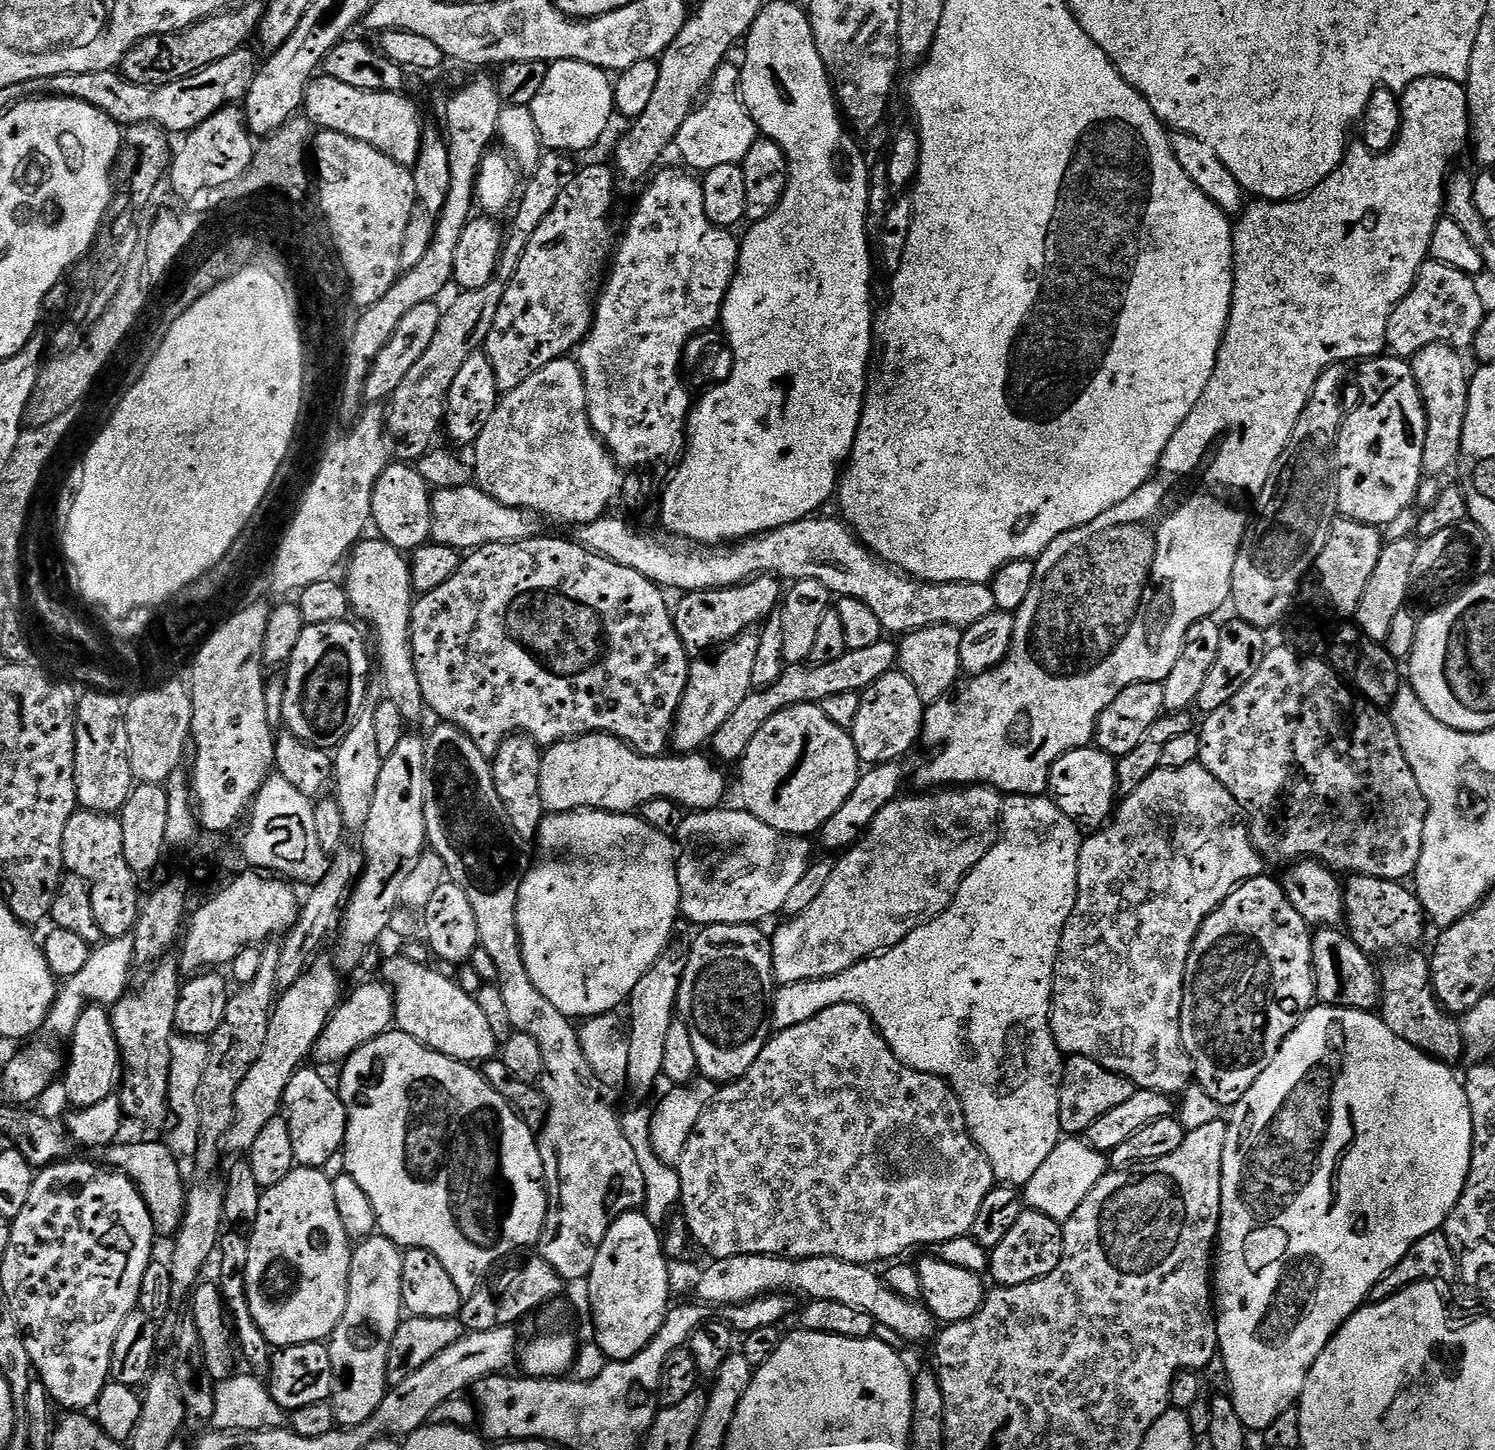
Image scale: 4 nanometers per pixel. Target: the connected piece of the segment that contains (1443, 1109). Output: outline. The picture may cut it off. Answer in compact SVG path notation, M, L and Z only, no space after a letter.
M1313 1006L1312 1009L1300 1019L1296 1029L1282 1042L1278 1054L1274 1054L1274 1062L1270 1062L1270 1066L1266 1066L1266 1070L1262 1070L1258 1082L1254 1082L1254 1086L1250 1086L1250 1090L1246 1090L1244 1097L1231 1109L1232 1120L1229 1119L1227 1121L1228 1133L1226 1134L1226 1150L1222 1154L1220 1234L1218 1237L1218 1247L1214 1252L1214 1307L1218 1313L1216 1318L1218 1356L1221 1361L1224 1359L1224 1368L1228 1371L1229 1382L1232 1383L1232 1389L1230 1389L1232 1405L1234 1406L1234 1410L1238 1410L1238 1418L1242 1418L1245 1429L1251 1430L1253 1433L1256 1431L1256 1434L1263 1433L1264 1429L1269 1428L1282 1414L1293 1411L1294 1405L1299 1401L1300 1395L1304 1392L1304 1387L1306 1386L1308 1375L1314 1366L1314 1362L1322 1354L1324 1347L1332 1341L1333 1334L1336 1333L1358 1309L1364 1307L1368 1300L1370 1290L1374 1290L1374 1286L1378 1286L1378 1282L1382 1282L1384 1275L1390 1270L1394 1270L1394 1266L1398 1266L1398 1262L1402 1262L1402 1258L1406 1258L1408 1251L1411 1250L1418 1241L1422 1238L1426 1238L1426 1234L1441 1231L1444 1224L1448 1221L1448 1216L1454 1210L1454 1206L1466 1186L1466 1178L1468 1177L1470 1162L1472 1161L1472 1139L1474 1138L1474 1126L1472 1125L1468 1095L1464 1089L1461 1077L1459 1075L1455 1076L1452 1071L1453 1069L1445 1064L1443 1060L1438 1060L1435 1056L1427 1056L1422 1050L1410 1046L1410 1042L1398 1038L1398 1034L1394 1034L1394 1030L1390 1030L1390 1026L1386 1026L1384 1019L1377 1015L1375 1011L1360 1012L1357 1008Z

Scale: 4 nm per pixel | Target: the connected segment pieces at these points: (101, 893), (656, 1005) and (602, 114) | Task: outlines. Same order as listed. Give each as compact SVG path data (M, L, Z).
M77 810L66 822L66 834L62 834L62 858L65 869L71 875L82 878L90 890L90 902L94 902L94 918L98 921L98 930L102 930L105 938L113 940L119 936L126 936L136 926L136 917L140 915L142 895L136 885L138 876L127 865L122 850L122 826L115 815L102 816L97 812Z
M670 946L642 974L638 986L634 986L630 997L632 1004L632 1021L627 1021L626 1035L628 1038L628 1061L626 1062L627 1087L632 1087L638 1095L644 1096L656 1083L661 1083L664 1071L662 1062L666 1051L666 1038L668 1037L672 1021L677 1019L676 1003L678 990L682 986L682 978L686 974L688 961L688 948Z
M557 60L548 64L546 82L530 107L540 143L545 149L569 154L584 152L603 138L616 112L613 77L604 69L586 62Z

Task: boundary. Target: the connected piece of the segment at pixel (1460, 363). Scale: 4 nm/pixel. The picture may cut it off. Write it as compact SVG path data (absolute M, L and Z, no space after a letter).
M1431 344L1410 358L1412 373L1427 414L1423 468L1425 475L1429 477L1441 477L1459 461L1470 383L1470 374L1466 372L1466 364L1461 356L1463 355L1449 344Z

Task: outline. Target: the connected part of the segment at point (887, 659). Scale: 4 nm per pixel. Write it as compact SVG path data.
M881 638L878 642L874 642L874 646L866 646L862 650L849 648L846 654L842 654L842 658L834 662L794 664L785 667L778 682L774 682L768 688L749 692L742 706L738 706L738 710L734 710L734 714L730 714L730 718L726 718L722 726L718 726L718 734L714 734L710 741L710 749L712 748L713 752L711 755L721 765L739 765L740 759L746 754L746 746L750 746L750 741L754 739L754 734L758 734L758 730L762 730L762 726L766 726L766 722L770 722L774 714L795 704L820 704L826 698L830 698L830 694L863 693L865 688L878 682L878 678L893 671L899 658L900 649L897 641L892 638Z

